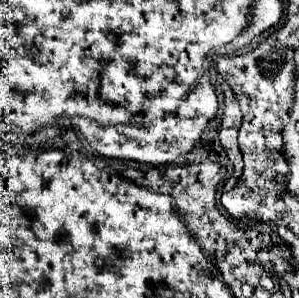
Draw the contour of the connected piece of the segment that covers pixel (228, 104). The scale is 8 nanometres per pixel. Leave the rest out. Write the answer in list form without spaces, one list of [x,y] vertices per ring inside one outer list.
[[[220,77],[220,87],[224,91],[224,113],[222,113],[222,127],[240,127],[242,121],[242,113],[240,113],[240,103],[236,93],[232,91],[232,87]]]

